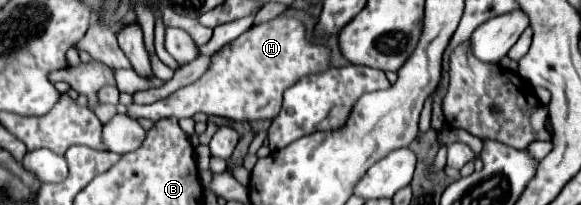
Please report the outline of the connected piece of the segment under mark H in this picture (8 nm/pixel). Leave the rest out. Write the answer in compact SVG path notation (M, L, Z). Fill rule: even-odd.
M278 16L266 24L246 30L240 38L226 44L214 58L210 70L194 84L176 90L164 100L148 106L128 104L126 114L130 118L160 120L168 116L192 118L196 112L226 116L232 120L272 120L282 108L282 94L300 78L328 70L328 48L308 42L302 22L296 18Z

